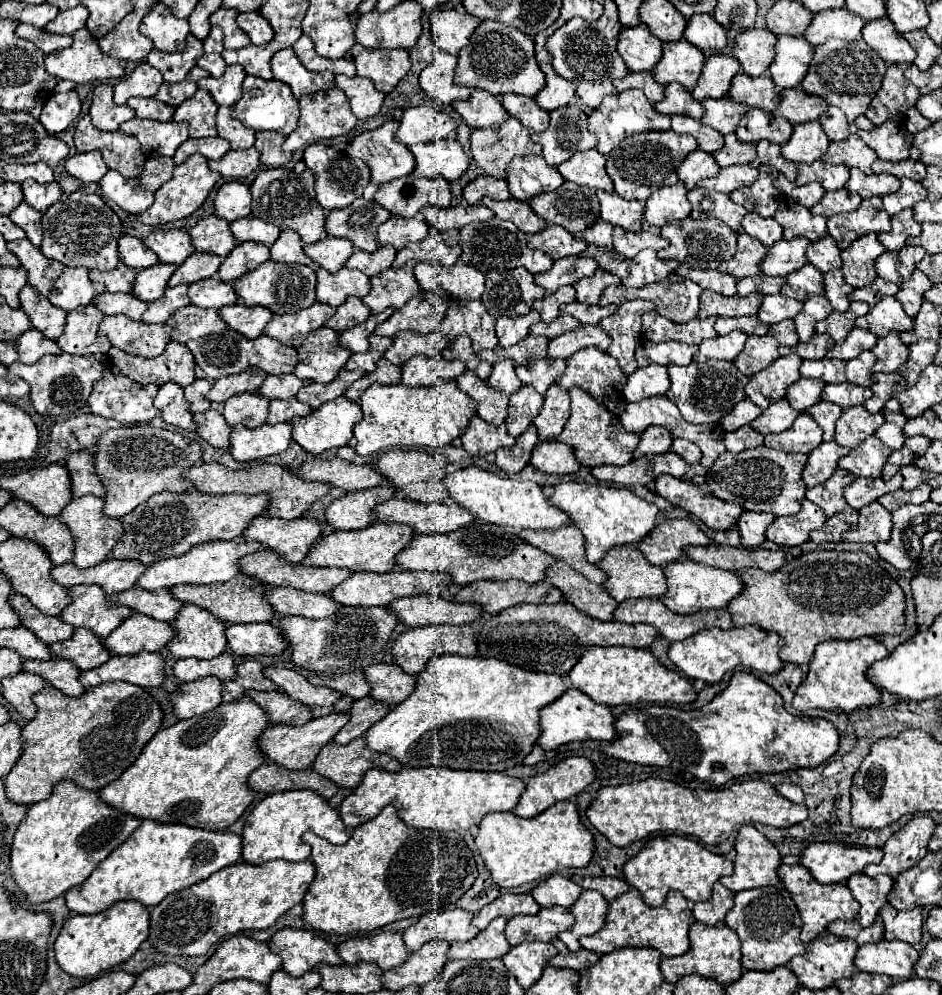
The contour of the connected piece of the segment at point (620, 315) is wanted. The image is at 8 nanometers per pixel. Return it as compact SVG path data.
M627 301L617 307L617 311L603 319L599 325L611 335L613 343L607 353L617 359L621 371L625 375L637 369L635 349L641 338L641 316L645 311L653 311L655 305L651 301Z

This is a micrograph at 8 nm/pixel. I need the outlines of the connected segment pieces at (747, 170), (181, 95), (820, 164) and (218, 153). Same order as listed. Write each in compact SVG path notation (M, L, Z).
M735 165L735 167L727 167L721 169L717 173L717 177L711 179L703 179L697 185L705 187L705 189L713 189L713 191L721 191L721 193L731 193L735 189L741 187L749 187L753 185L753 181L759 177L759 171L749 167L749 165Z
M193 67L185 81L181 81L181 83L163 83L163 85L159 87L155 99L163 101L163 103L167 103L167 105L177 107L177 105L181 105L183 101L187 101L189 97L195 95L195 91L197 91L197 81L203 79L203 77L209 77L209 73L203 71L201 67Z
M815 161L815 163L799 163L797 167L799 167L799 175L795 181L797 185L817 181L827 191L837 191L843 189L849 179L849 169L845 165L827 165L825 161Z
M207 137L207 139L187 139L185 143L179 145L173 161L179 165L183 163L187 157L191 157L193 153L201 153L207 159L219 159L223 157L231 147L227 145L227 141L223 141L221 137Z

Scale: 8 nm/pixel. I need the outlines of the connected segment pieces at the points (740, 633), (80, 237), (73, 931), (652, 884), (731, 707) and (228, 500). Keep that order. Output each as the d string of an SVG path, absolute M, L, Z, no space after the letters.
M755 625L735 627L731 631L725 629L703 629L697 635L691 635L683 641L671 643L669 657L689 679L703 679L707 683L719 683L727 671L745 667L759 673L777 673L783 669L783 661L779 651L783 647L783 639L777 633L763 631Z
M85 191L63 195L43 213L41 225L43 243L39 249L47 259L61 261L67 267L85 267L99 271L113 271L117 267L117 241L123 227L117 213L99 195Z
M121 901L99 915L73 915L65 921L57 941L55 957L63 971L91 979L125 963L149 935L149 909L139 901Z
M659 835L651 839L647 847L643 847L635 857L631 857L623 865L623 879L643 895L643 901L649 907L663 905L665 895L671 889L683 893L683 897L693 903L707 901L707 897L711 897L713 883L719 877L731 873L733 873L733 863L727 857L707 851L693 839L675 835Z
M735 673L729 681L729 687L719 693L709 705L693 711L683 711L675 707L643 707L629 709L617 721L619 739L605 743L605 753L621 761L639 763L639 765L657 765L657 767L677 767L689 769L699 781L713 787L721 787L737 777L753 773L783 773L801 767L817 767L839 749L839 731L825 719L819 717L795 717L785 711L781 695L753 673Z
M163 491L149 497L145 503L135 507L133 513L123 517L125 533L113 547L113 559L137 559L145 565L167 557L179 557L193 545L207 543L211 539L237 539L243 535L251 519L263 515L271 503L267 493L259 495L207 495L199 491Z

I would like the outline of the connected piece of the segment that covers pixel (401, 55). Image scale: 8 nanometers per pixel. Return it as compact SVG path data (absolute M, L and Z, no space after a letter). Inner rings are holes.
M355 45L345 55L349 61L355 63L357 75L367 77L375 83L375 89L389 93L395 85L407 75L411 69L409 53L395 49L395 51L371 51L367 47Z

